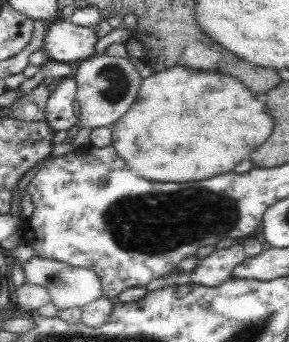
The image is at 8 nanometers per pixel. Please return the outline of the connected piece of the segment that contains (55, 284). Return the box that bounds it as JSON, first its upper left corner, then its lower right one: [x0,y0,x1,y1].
[24,256,106,311]

